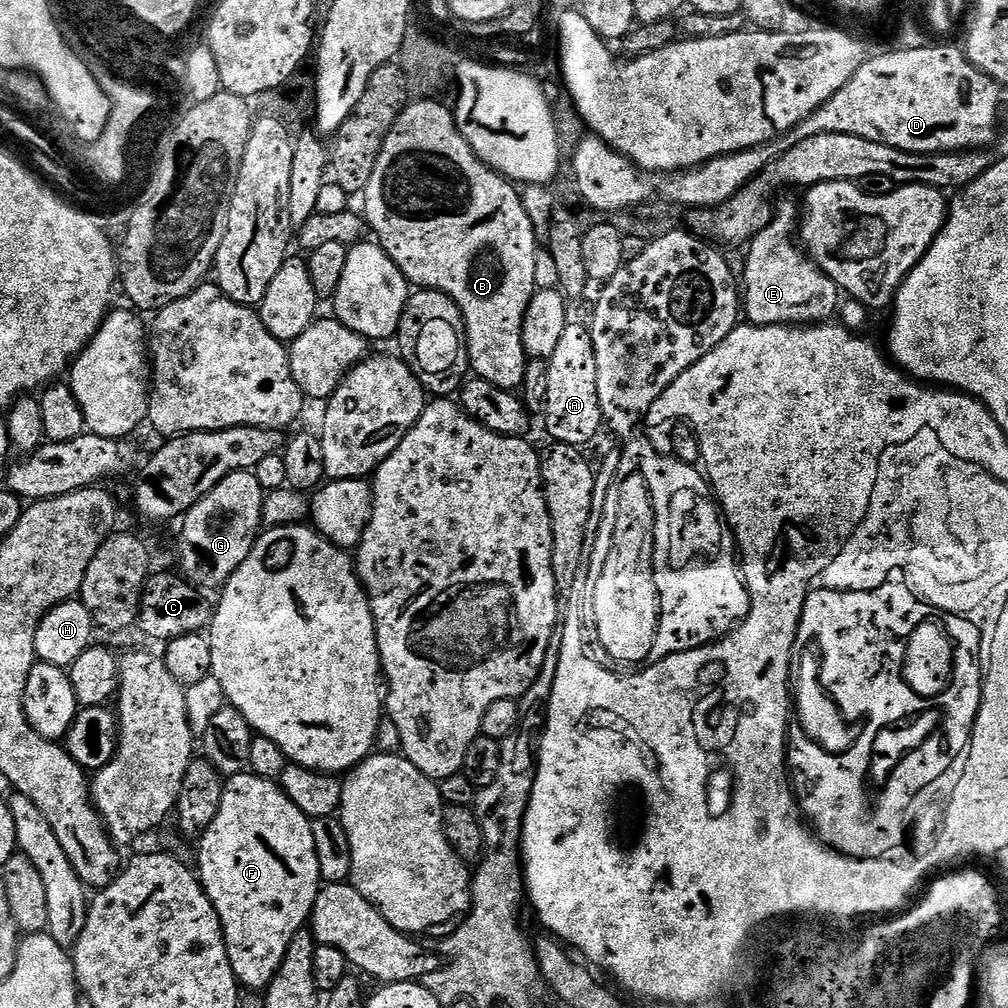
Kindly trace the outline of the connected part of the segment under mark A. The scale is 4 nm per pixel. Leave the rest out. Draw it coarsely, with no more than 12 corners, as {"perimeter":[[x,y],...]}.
{"perimeter":[[568,323],[547,362],[542,409],[555,443],[599,434],[589,325]]}

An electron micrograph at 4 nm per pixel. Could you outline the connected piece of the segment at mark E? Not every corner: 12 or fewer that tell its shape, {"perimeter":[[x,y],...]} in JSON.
{"perimeter":[[797,201],[747,245],[747,323],[837,315],[840,287],[801,251]]}

